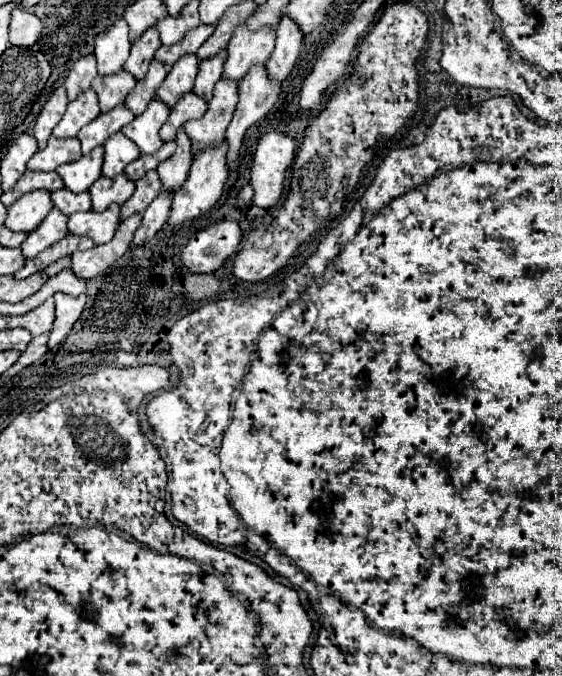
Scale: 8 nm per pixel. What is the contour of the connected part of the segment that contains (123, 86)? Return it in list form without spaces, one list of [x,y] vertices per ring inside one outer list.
[[[119,71],[117,75],[93,79],[93,89],[95,89],[97,97],[99,97],[101,113],[107,113],[113,107],[121,105],[125,101],[125,97],[133,91],[135,83],[137,81],[127,71]]]

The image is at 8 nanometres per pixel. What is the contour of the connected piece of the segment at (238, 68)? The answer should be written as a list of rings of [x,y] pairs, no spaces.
[[[239,27],[237,35],[227,45],[227,63],[225,63],[225,79],[241,83],[251,67],[265,67],[275,47],[275,31],[251,31],[247,27]]]

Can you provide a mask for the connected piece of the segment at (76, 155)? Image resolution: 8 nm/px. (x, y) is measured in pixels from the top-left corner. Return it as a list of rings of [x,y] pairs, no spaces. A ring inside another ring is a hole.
[[[49,137],[49,143],[43,151],[37,151],[29,161],[27,169],[31,171],[55,171],[63,163],[73,163],[81,159],[81,145],[79,139],[57,139]]]

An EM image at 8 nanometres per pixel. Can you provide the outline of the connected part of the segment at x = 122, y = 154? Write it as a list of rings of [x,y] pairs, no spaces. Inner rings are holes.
[[[123,133],[113,135],[113,139],[109,139],[109,143],[105,143],[103,177],[113,179],[113,177],[121,175],[123,169],[137,159],[137,155],[141,155],[141,151],[129,137],[125,137]]]

